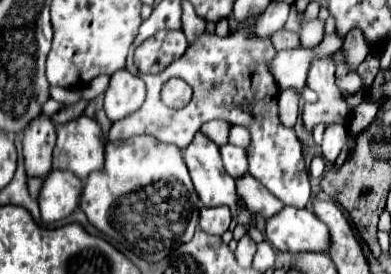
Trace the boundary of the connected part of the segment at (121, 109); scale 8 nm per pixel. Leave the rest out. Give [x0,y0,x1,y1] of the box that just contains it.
[105,70,145,122]

